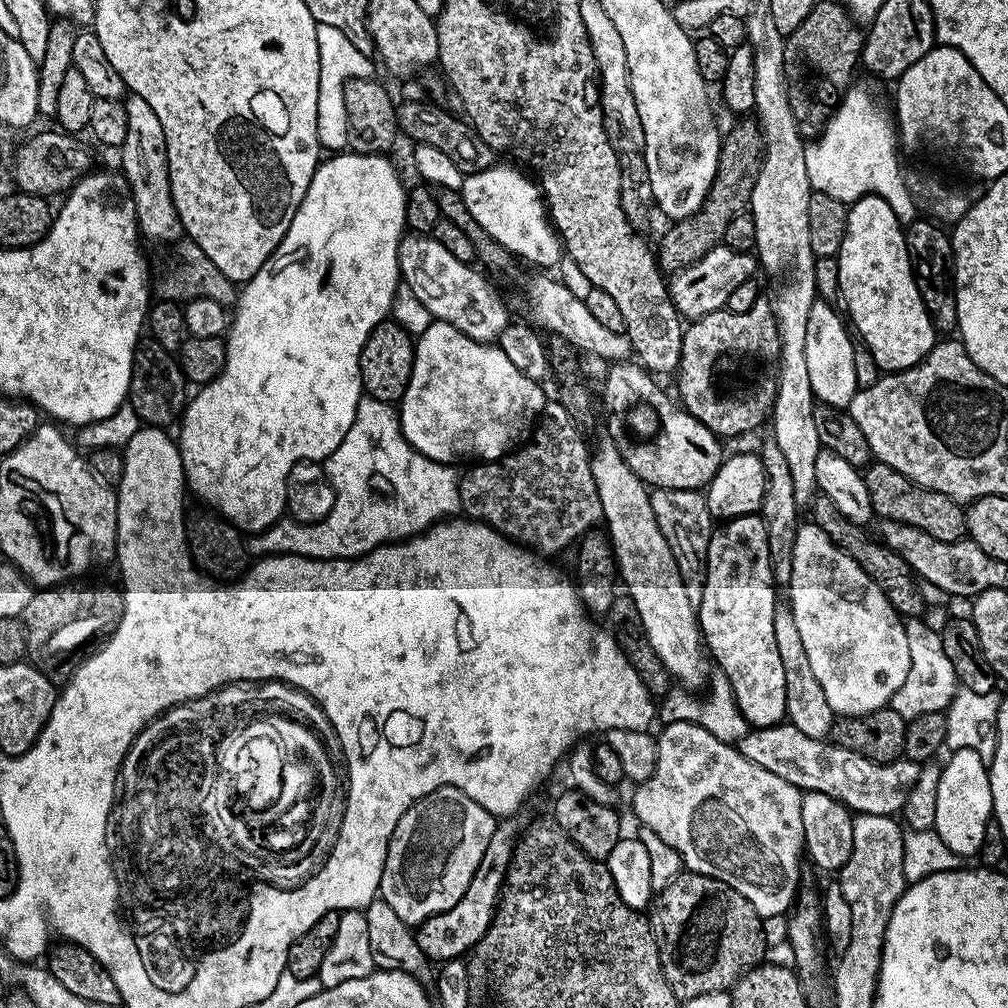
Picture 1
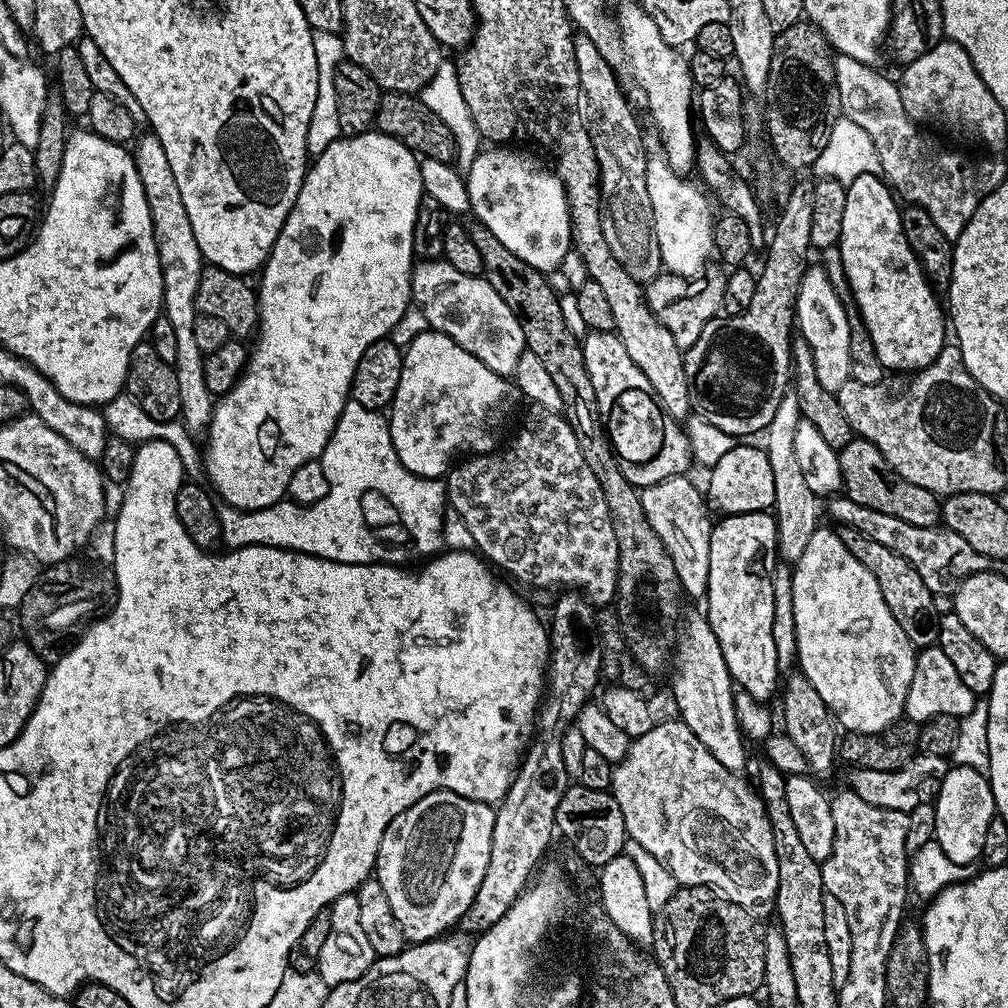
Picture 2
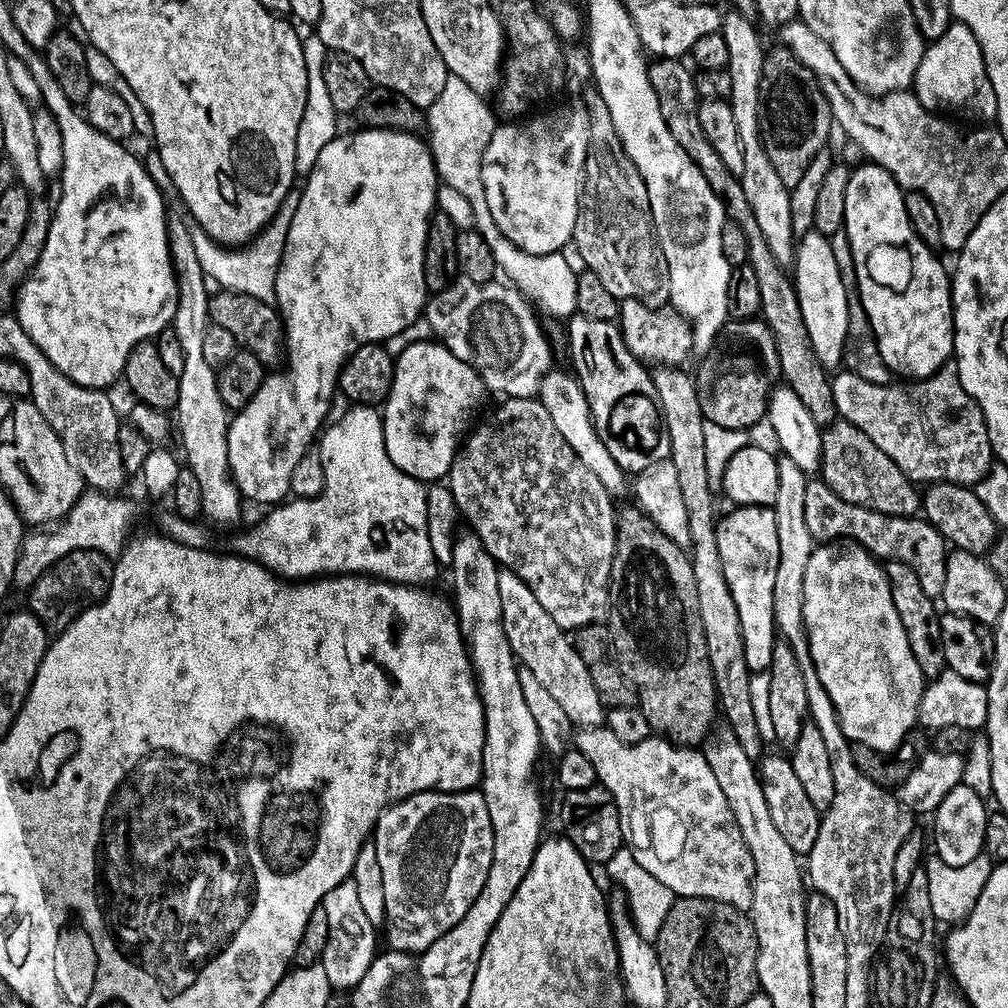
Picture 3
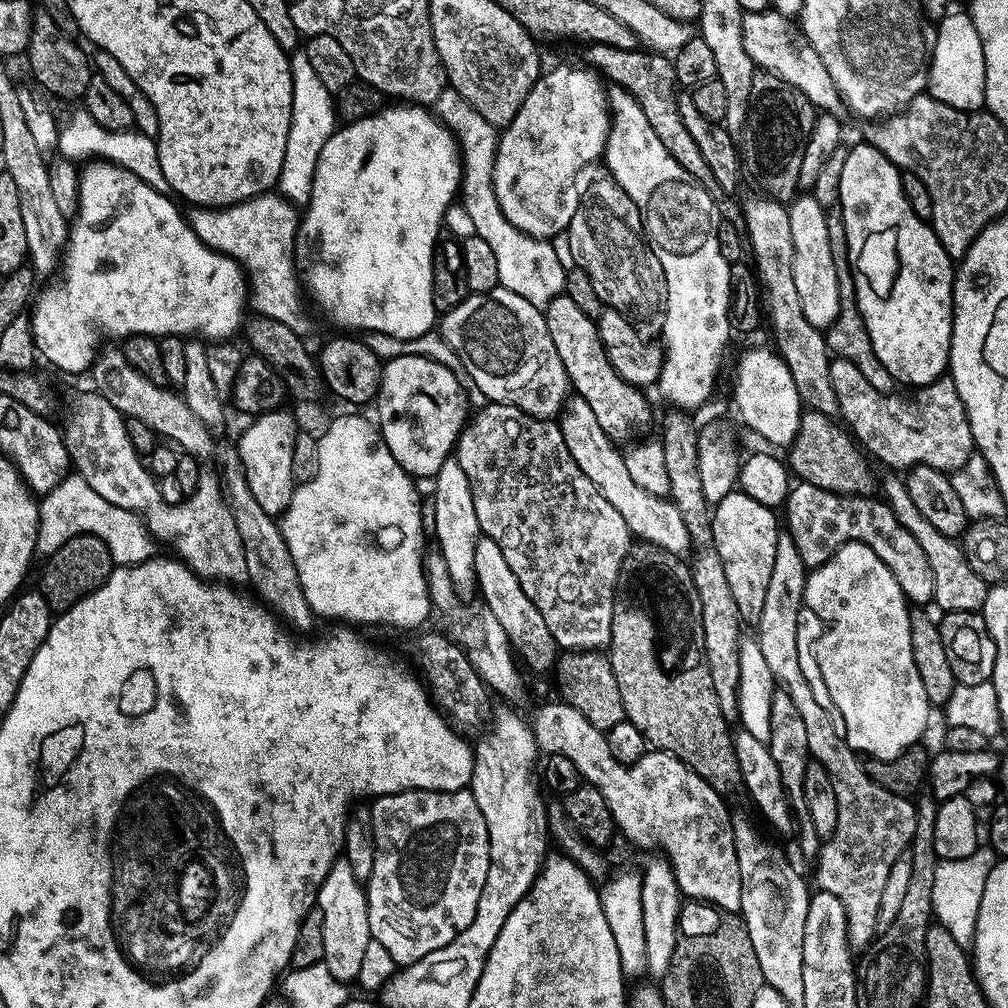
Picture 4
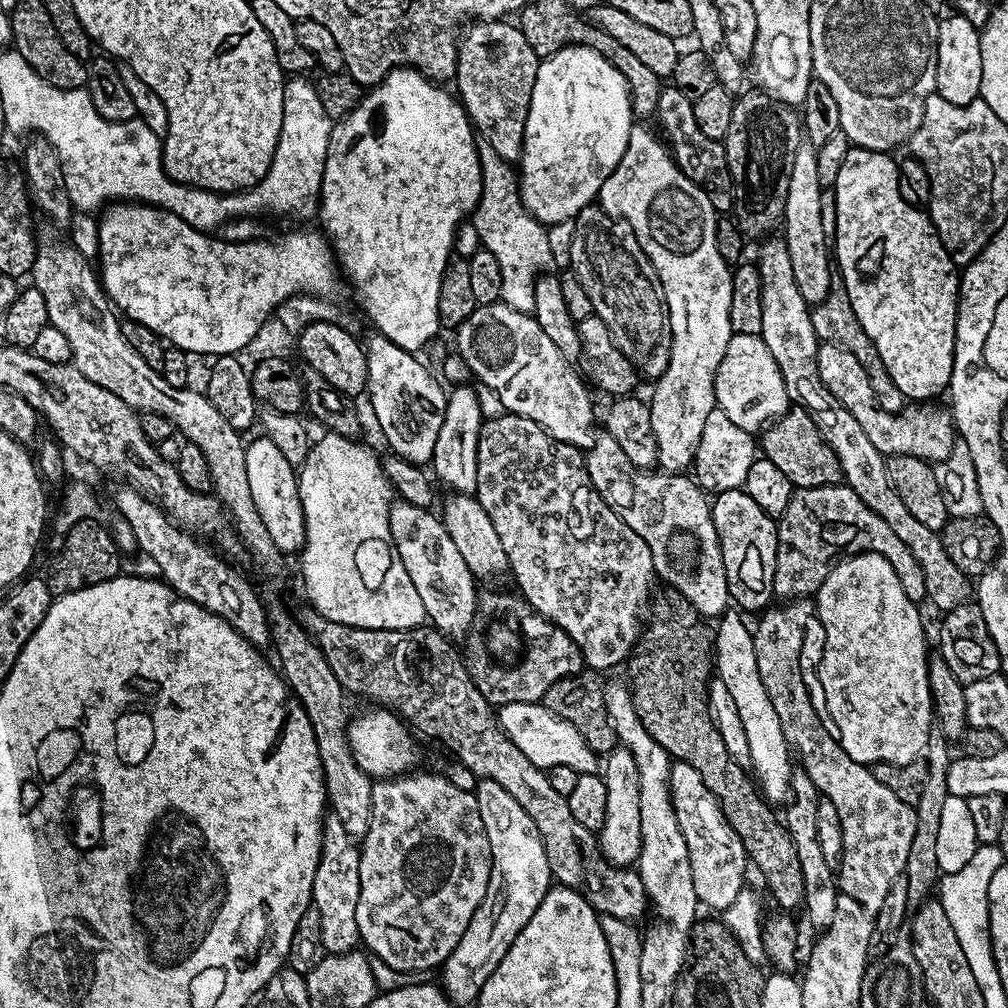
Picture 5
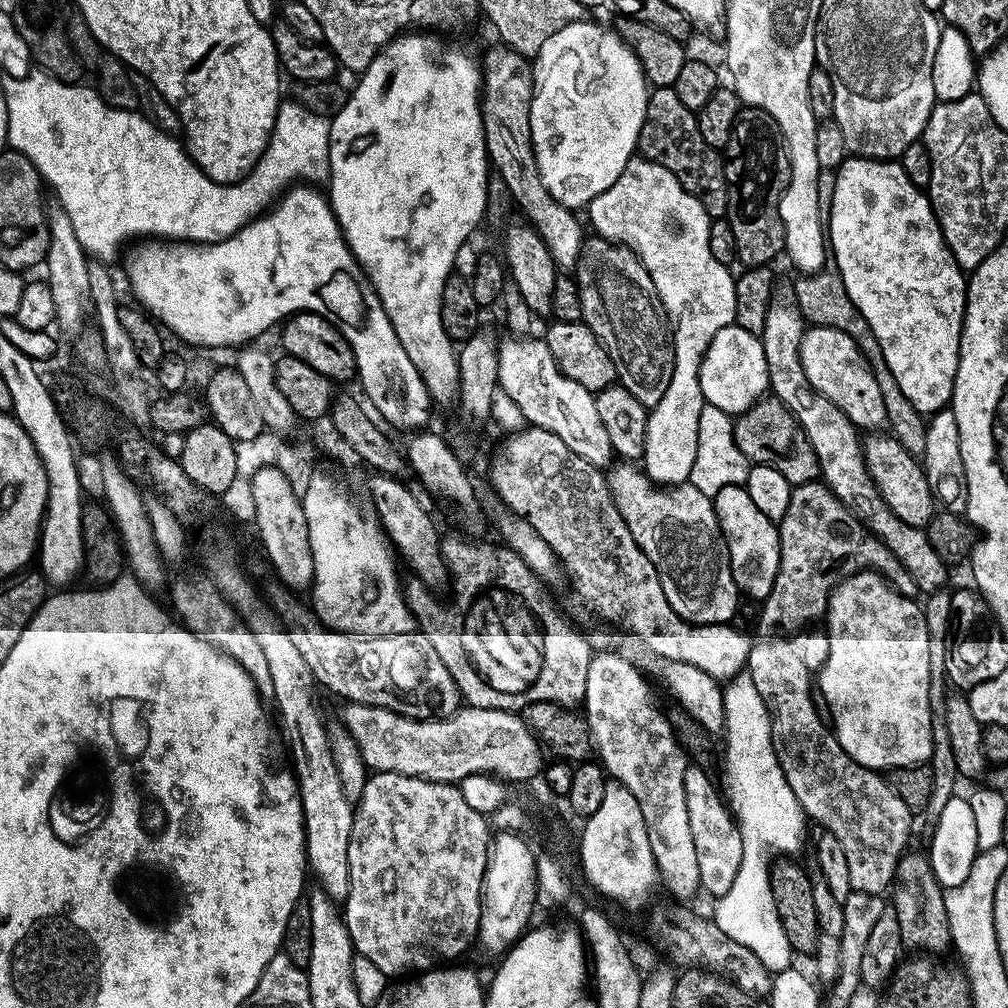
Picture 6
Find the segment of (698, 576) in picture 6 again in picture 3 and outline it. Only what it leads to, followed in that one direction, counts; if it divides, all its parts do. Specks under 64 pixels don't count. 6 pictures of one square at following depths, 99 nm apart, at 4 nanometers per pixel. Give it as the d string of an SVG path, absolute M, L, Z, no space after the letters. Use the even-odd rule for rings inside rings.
M550 370L542 378L538 399L542 402L542 406L546 406L546 414L550 414L558 434L562 434L562 438L570 442L570 450L574 450L574 454L582 458L582 466L586 466L586 470L590 470L590 474L594 474L598 482L602 482L606 491L613 497L619 498L624 492L626 474L620 469L618 462L610 458L610 450L602 446L602 438L596 436L596 428L592 425L592 415L588 409L588 399L580 389L580 381L571 371L556 371Z

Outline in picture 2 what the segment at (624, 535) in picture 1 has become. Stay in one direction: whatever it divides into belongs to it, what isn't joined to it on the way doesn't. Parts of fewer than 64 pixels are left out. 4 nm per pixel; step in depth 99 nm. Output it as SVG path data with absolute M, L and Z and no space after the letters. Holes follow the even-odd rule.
M703 611L692 612L683 617L682 631L679 633L674 653L674 668L676 673L672 676L672 696L676 699L676 708L679 719L684 721L690 730L698 737L698 742L712 754L718 762L731 772L743 773L744 763L748 760L748 752L744 749L746 737L740 730L740 719L736 716L736 692L730 670L726 666L726 658L722 658L722 646L718 646L718 638L714 638L714 630L710 626L707 615Z

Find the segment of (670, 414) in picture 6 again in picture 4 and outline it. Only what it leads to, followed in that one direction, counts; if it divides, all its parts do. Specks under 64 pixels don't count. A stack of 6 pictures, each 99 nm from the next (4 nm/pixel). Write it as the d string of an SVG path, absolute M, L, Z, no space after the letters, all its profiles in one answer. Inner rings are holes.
M612 86L607 89L608 111L612 117L612 125L608 131L608 144L604 147L603 163L612 168L624 168L614 176L616 184L626 190L626 194L638 206L640 221L644 224L644 235L648 242L655 263L662 266L668 291L668 305L664 311L662 347L664 349L664 365L660 371L658 389L676 410L692 410L700 408L712 396L716 388L716 375L720 372L720 359L724 356L724 347L728 344L730 333L730 317L728 303L732 301L732 283L730 265L722 258L722 250L718 250L718 230L722 217L716 208L713 193L703 188L686 170L676 167L674 158L670 158L670 150L662 146L658 134L650 127L646 114L642 114L642 106L625 88Z

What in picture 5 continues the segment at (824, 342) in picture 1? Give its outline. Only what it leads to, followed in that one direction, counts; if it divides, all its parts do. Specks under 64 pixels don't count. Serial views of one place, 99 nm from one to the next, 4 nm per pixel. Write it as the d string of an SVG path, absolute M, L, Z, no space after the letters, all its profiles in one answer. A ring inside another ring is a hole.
M802 146L796 151L794 158L794 170L790 170L790 190L784 207L784 219L782 221L782 235L790 250L790 262L794 266L794 279L798 282L798 291L802 298L815 306L826 298L830 290L830 274L834 271L834 260L830 255L830 242L826 233L822 230L822 198L820 197L822 186L818 182L818 162L816 161L816 149L811 146Z

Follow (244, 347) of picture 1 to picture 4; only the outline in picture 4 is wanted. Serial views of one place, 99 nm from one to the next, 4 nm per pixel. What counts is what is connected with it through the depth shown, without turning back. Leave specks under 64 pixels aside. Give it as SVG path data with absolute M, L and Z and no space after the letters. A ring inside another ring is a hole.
M411 102L393 104L396 104L393 108L381 107L380 111L372 113L366 118L337 127L336 131L332 133L332 137L326 142L326 146L322 146L322 154L318 154L318 166L314 170L312 197L309 198L302 215L299 217L295 262L297 269L302 273L302 284L311 303L313 305L316 303L340 327L337 329L351 330L356 334L381 332L408 340L433 331L438 320L438 313L434 306L434 294L432 293L434 250L436 249L436 241L442 235L446 210L452 205L454 197L460 191L461 154L460 145L456 143L451 129L443 121L437 119L427 107L417 106ZM285 410L263 412L255 417L252 424L240 436L238 455L240 464L246 474L246 482L250 490L254 490L254 498L258 498L258 506L266 510L274 518L279 517L288 508L292 500L292 463L294 462L294 442L298 425L290 413Z

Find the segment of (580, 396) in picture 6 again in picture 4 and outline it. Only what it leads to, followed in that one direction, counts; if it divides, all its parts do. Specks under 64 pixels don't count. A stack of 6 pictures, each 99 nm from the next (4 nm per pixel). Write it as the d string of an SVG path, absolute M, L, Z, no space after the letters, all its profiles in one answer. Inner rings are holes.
M503 287L489 292L473 292L465 300L458 302L454 310L439 317L438 331L457 352L475 385L489 401L512 404L523 412L541 418L556 418L561 415L570 396L568 375L562 366L562 358L558 358L558 350L554 350L550 330L546 330L543 311L531 305L526 298Z

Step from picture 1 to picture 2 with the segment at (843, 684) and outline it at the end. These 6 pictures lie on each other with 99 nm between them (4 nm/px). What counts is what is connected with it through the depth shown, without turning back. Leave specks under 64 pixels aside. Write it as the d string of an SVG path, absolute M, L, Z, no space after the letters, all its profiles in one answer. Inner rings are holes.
M821 526L814 530L814 535L810 537L810 542L806 545L806 550L802 552L802 558L794 562L792 569L792 605L794 606L794 626L796 627L796 656L798 659L799 671L806 677L814 690L818 690L822 702L831 710L833 717L844 732L857 732L858 734L878 734L886 730L897 720L904 716L906 706L906 694L910 690L910 680L914 678L914 666L916 665L917 649L912 647L910 638L902 634L902 626L894 622L894 614L890 606L886 606L886 598L882 598L882 590L878 590L878 582L874 582L874 574L842 546L842 538L839 531L831 532L827 526Z

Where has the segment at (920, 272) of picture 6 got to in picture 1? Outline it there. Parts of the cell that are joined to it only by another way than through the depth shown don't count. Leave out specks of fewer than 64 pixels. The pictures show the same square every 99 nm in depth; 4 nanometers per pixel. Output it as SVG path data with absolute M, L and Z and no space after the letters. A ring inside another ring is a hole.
M863 196L851 204L846 222L846 238L842 238L840 254L836 261L840 296L848 307L847 319L855 335L864 339L861 340L863 347L870 350L881 373L901 372L913 368L938 342L938 333L922 302L922 294L918 294L918 286L908 257L908 247L904 241L904 228L898 222L898 218L894 218L894 210L890 210L890 206L882 202L882 198Z

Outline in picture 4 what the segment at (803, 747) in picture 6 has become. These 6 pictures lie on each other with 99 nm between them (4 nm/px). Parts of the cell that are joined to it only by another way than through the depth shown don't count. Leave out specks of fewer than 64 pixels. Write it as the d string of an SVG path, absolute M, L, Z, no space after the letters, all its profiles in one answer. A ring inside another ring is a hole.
M777 535L774 550L774 571L770 574L770 582L766 586L766 603L762 605L762 614L758 621L760 633L760 649L766 657L766 663L772 671L773 681L783 691L794 698L794 706L798 706L798 714L802 714L802 723L806 726L806 735L810 741L810 757L815 763L822 765L832 776L834 798L838 798L838 826L836 832L820 846L820 854L814 862L816 880L819 891L836 895L838 902L846 906L846 926L848 927L848 943L853 949L864 950L871 945L878 935L879 903L882 890L890 875L895 859L911 845L912 835L916 829L916 806L907 796L895 796L890 790L882 790L864 773L861 757L852 751L844 739L833 713L826 707L825 701L816 697L817 681L812 678L806 666L804 654L804 628L800 625L800 615L805 615L804 587L808 581L809 569L802 562L802 554L798 554L798 546L794 546L791 536Z

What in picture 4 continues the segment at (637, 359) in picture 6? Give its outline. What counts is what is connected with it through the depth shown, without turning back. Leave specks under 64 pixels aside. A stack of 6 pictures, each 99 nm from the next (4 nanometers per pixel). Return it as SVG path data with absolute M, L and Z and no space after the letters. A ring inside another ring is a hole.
M593 179L584 189L584 198L578 210L574 210L574 218L570 218L566 231L569 234L571 253L574 254L576 267L588 275L590 282L594 282L594 291L605 308L618 310L641 329L659 329L664 323L664 311L668 305L666 278L662 266L655 263L650 255L644 235L644 224L640 221L640 211L638 206L634 206L626 190L622 190L622 186L618 186L615 179Z

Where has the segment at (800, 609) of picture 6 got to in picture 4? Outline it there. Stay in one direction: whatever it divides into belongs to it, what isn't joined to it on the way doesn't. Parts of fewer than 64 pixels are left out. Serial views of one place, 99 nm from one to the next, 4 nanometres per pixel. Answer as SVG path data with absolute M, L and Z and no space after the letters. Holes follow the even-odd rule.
M800 482L797 485L797 488L795 485L789 491L786 501L786 532L791 536L794 546L798 546L798 554L802 554L805 568L811 570L819 564L825 564L842 545L856 540L870 546L874 554L878 554L878 558L888 564L890 574L894 574L898 586L902 586L902 594L909 605L925 606L933 601L934 574L930 570L930 562L926 562L926 554L922 554L918 538L914 538L914 534L910 534L910 530L906 530L906 526L898 522L883 499L840 496L813 484Z

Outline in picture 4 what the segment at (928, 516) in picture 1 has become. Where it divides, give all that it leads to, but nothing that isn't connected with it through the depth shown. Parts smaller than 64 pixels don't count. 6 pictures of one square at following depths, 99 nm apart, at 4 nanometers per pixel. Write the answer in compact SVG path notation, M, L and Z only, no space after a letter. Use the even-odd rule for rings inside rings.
M805 411L797 436L787 449L786 464L793 477L803 483L813 484L822 490L836 492L840 496L867 496L877 491L878 476L872 473L869 457L858 447L851 431L841 426L833 417L821 412Z

